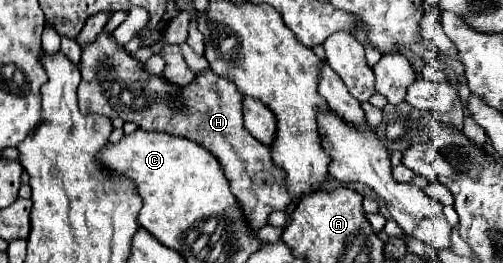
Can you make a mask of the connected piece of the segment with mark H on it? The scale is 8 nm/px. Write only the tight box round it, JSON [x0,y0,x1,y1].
[79,33,291,231]

